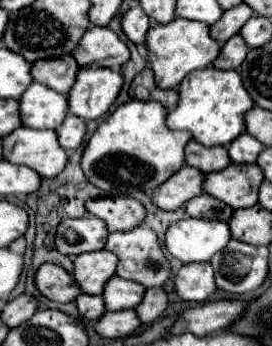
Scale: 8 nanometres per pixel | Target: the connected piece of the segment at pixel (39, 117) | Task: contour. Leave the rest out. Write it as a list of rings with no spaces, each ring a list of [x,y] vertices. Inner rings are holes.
[[[31,83],[19,103],[21,123],[31,129],[57,129],[69,113],[67,95],[61,95],[41,83]]]

